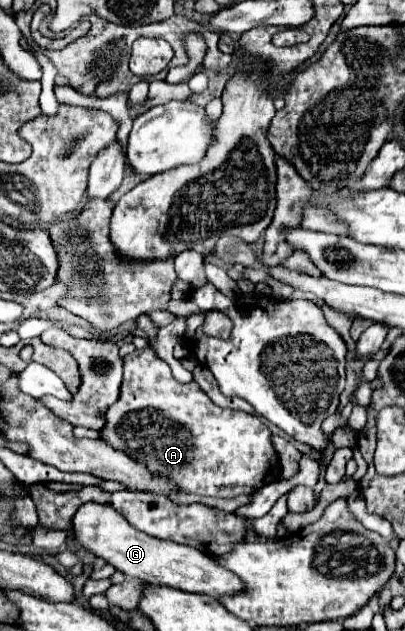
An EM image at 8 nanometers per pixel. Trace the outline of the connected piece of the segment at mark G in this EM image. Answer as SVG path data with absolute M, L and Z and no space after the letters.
M85 502L71 518L71 524L73 542L77 546L103 558L107 564L115 566L115 570L123 572L127 578L139 578L149 584L171 586L177 590L207 594L213 598L219 598L223 594L235 594L241 590L241 580L237 580L233 572L217 566L205 552L139 532L119 512L115 512L111 504Z

